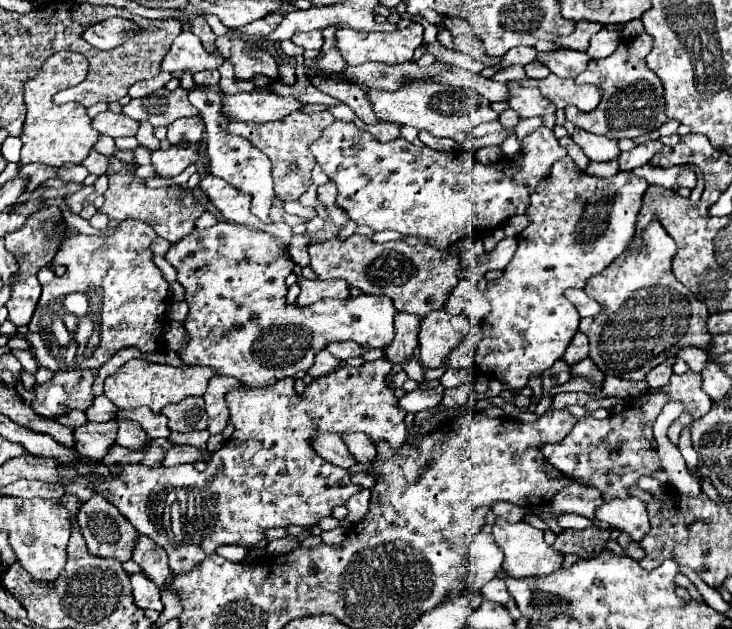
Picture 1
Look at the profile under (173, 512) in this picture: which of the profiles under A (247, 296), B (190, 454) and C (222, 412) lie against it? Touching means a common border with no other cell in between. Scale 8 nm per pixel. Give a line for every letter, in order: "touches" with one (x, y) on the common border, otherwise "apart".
A: touches (266, 386)
B: touches (177, 464)
C: touches (226, 401)

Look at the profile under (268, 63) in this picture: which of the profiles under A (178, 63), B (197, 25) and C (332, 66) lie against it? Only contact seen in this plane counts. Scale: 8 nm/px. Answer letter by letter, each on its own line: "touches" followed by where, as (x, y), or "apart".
A: touches (220, 55)
B: touches (215, 44)
C: apart

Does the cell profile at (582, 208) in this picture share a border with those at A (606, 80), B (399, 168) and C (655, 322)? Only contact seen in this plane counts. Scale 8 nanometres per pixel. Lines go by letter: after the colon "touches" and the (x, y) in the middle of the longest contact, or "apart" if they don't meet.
A: apart
B: touches (542, 181)
C: touches (602, 270)

